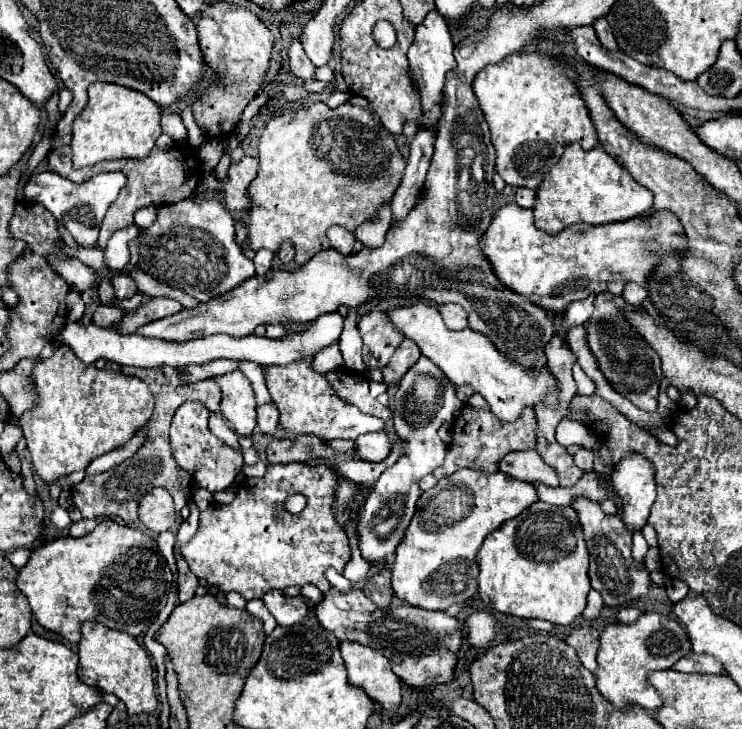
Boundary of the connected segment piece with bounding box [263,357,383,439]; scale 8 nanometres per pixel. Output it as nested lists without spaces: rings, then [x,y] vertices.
[[[305,357],[301,361],[293,361],[289,365],[265,365],[265,383],[267,389],[271,393],[273,403],[277,405],[281,417],[279,417],[279,435],[315,435],[319,439],[357,439],[363,433],[371,433],[371,431],[381,431],[383,429],[383,421],[373,417],[373,415],[363,415],[355,405],[343,401],[341,397],[337,397],[335,389],[327,383],[325,375],[315,373],[311,369],[311,361],[313,357]]]

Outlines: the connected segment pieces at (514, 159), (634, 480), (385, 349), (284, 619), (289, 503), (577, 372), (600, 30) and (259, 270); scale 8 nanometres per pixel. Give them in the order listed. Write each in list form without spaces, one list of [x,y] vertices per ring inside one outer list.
[[[513,53],[475,75],[473,93],[491,131],[495,171],[507,185],[537,189],[569,143],[579,143],[585,151],[599,143],[587,107],[567,73],[573,77],[575,69],[555,55]]]
[[[629,453],[611,475],[617,493],[623,499],[621,519],[629,533],[641,531],[647,525],[649,509],[655,501],[653,465],[637,453]]]
[[[369,311],[361,315],[357,329],[363,339],[363,363],[369,369],[385,367],[397,345],[403,341],[403,335],[393,329],[381,311]]]
[[[281,591],[265,593],[263,603],[269,609],[269,613],[275,617],[277,625],[285,627],[305,619],[309,613],[309,605],[303,597],[285,597]]]
[[[293,495],[293,497],[289,497],[289,499],[285,501],[285,511],[287,511],[287,513],[297,515],[297,513],[301,513],[303,509],[305,509],[305,497],[301,497],[301,495]]]
[[[577,363],[573,365],[573,377],[577,383],[577,393],[581,393],[581,395],[593,395],[595,393],[593,381],[589,381],[589,377],[583,373],[583,369]]]
[[[605,17],[597,19],[597,21],[593,23],[593,29],[595,29],[595,33],[597,33],[597,37],[599,37],[599,41],[601,41],[601,45],[603,45],[605,49],[609,49],[609,51],[617,51],[617,49],[619,49],[617,43],[615,43],[613,33],[611,33],[607,21],[605,21]]]
[[[261,249],[255,253],[253,263],[255,263],[255,275],[263,277],[263,275],[271,273],[271,269],[273,269],[273,253],[269,249]]]

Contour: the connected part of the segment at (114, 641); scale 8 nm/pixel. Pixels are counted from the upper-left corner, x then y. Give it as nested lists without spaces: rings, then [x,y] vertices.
[[[85,621],[81,625],[81,641],[79,641],[79,671],[77,675],[89,687],[97,687],[105,693],[113,693],[119,701],[127,705],[127,713],[149,713],[155,711],[159,701],[155,695],[153,683],[153,667],[147,651],[127,633],[109,629],[95,621]]]

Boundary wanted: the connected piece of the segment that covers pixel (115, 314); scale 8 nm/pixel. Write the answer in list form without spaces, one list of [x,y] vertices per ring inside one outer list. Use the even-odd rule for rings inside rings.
[[[99,305],[97,311],[93,313],[93,323],[99,327],[109,327],[115,321],[121,321],[123,311],[117,307],[109,307],[109,305]]]

